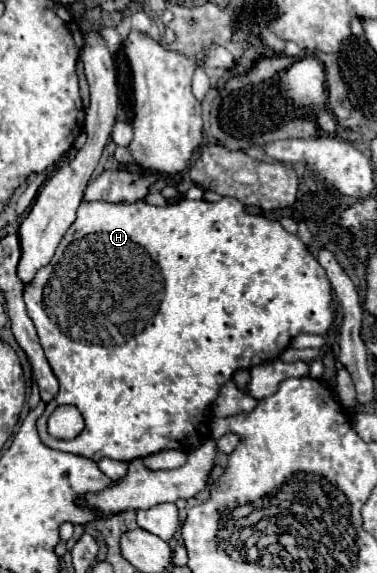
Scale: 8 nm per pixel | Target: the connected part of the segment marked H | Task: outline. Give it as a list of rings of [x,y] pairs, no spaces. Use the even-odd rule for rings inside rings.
[[[223,198],[221,202],[205,202],[205,200],[179,200],[169,206],[151,206],[147,202],[137,204],[109,204],[109,202],[81,202],[77,210],[77,220],[65,232],[53,260],[35,274],[35,280],[25,288],[23,294],[27,314],[33,320],[41,348],[45,358],[55,372],[61,390],[55,400],[46,405],[43,416],[37,420],[37,432],[41,442],[53,450],[69,452],[75,456],[85,456],[93,462],[101,458],[131,462],[135,458],[145,458],[157,454],[161,450],[183,450],[191,452],[201,446],[209,436],[209,424],[205,412],[217,398],[221,386],[233,376],[239,368],[253,368],[265,360],[275,360],[281,352],[289,346],[289,342],[297,334],[327,334],[329,326],[333,324],[333,310],[331,310],[331,284],[325,276],[321,264],[309,254],[305,244],[299,240],[297,234],[287,232],[277,220],[267,220],[263,216],[247,214],[243,204],[237,198]],[[73,404],[85,418],[85,432],[81,432],[73,440],[55,440],[47,434],[47,418],[57,406]]]

